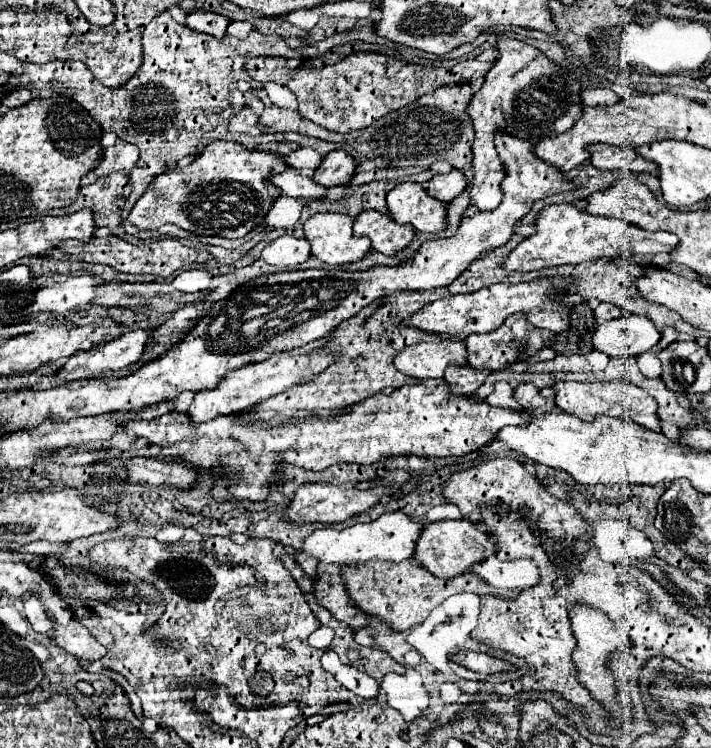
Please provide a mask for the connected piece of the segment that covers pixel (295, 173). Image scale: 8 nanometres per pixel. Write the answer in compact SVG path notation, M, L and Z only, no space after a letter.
M289 168L283 174L277 174L271 178L271 182L275 186L281 188L281 192L285 196L295 196L295 198L325 198L327 196L327 188L319 186L313 182L313 170L297 170L297 168Z

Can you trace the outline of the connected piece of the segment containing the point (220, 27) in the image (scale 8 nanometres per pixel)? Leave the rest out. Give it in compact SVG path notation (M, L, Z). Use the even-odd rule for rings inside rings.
M195 10L189 12L183 20L183 24L187 24L189 28L203 32L203 34L211 34L211 36L225 36L225 30L229 26L229 18L215 14L215 12L205 12L205 10Z

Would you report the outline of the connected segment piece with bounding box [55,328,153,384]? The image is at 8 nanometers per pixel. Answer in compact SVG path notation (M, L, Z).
M139 328L133 332L121 334L111 342L103 342L89 352L77 352L57 372L55 380L63 384L63 382L73 382L83 378L97 378L99 374L109 370L113 372L123 370L139 362L151 334L153 334L153 328L145 328L145 330Z

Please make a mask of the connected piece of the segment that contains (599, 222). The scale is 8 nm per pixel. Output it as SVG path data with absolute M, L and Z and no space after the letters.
M551 204L541 210L537 222L537 234L525 238L505 260L505 270L543 270L561 264L581 264L597 258L617 258L617 256L655 256L659 252L671 252L679 238L671 232L647 232L633 224L617 218L591 216L573 204Z

